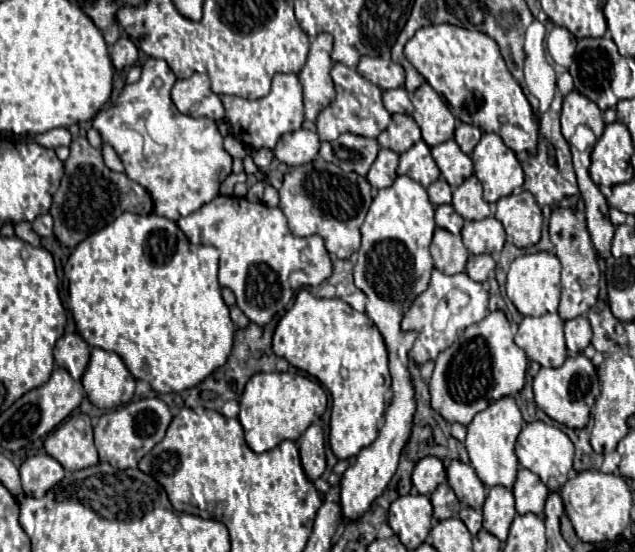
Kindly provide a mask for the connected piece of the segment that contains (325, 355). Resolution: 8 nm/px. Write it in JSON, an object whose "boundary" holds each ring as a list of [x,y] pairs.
{"boundary":[[[301,289],[293,307],[277,321],[273,353],[319,379],[329,389],[332,396],[329,444],[339,459],[353,459],[377,439],[391,373],[385,341],[365,313],[355,311],[339,297],[313,297],[307,289]]]}

